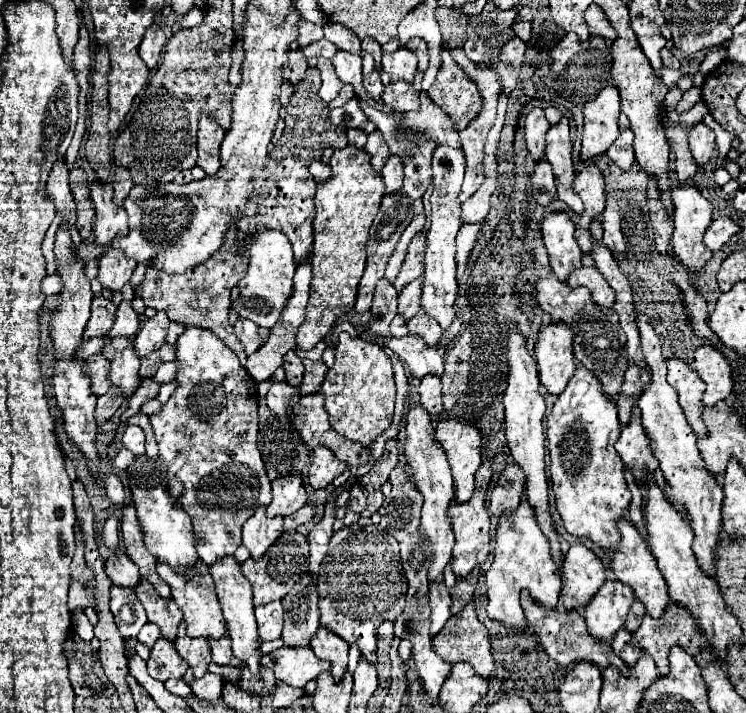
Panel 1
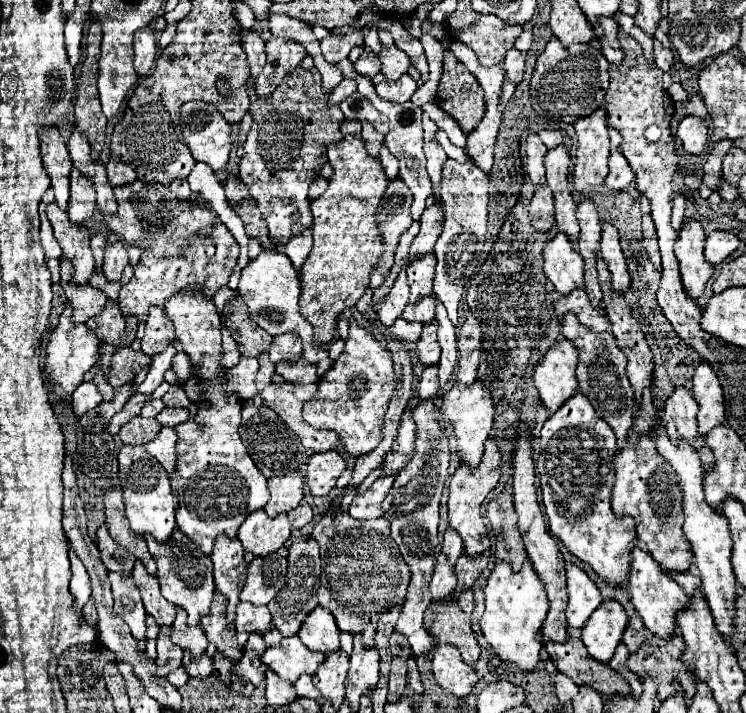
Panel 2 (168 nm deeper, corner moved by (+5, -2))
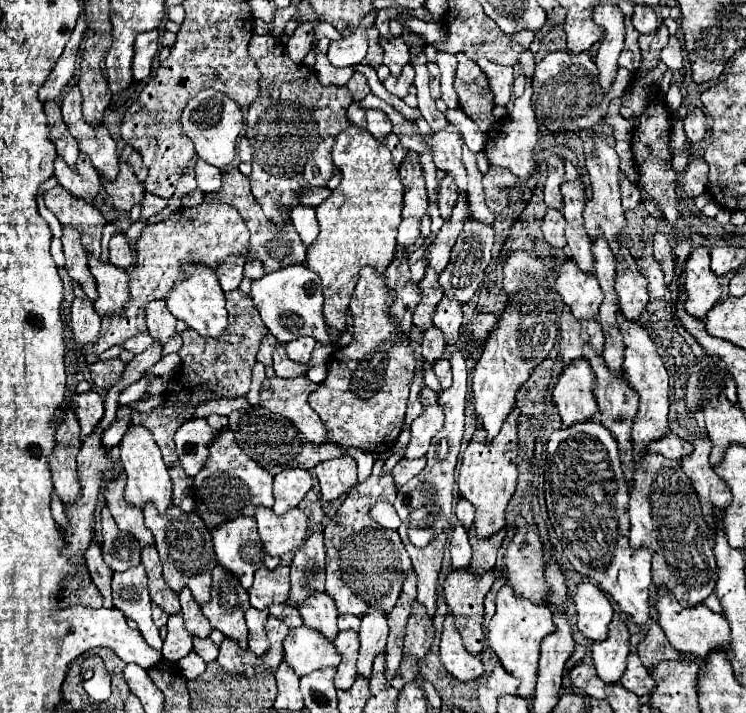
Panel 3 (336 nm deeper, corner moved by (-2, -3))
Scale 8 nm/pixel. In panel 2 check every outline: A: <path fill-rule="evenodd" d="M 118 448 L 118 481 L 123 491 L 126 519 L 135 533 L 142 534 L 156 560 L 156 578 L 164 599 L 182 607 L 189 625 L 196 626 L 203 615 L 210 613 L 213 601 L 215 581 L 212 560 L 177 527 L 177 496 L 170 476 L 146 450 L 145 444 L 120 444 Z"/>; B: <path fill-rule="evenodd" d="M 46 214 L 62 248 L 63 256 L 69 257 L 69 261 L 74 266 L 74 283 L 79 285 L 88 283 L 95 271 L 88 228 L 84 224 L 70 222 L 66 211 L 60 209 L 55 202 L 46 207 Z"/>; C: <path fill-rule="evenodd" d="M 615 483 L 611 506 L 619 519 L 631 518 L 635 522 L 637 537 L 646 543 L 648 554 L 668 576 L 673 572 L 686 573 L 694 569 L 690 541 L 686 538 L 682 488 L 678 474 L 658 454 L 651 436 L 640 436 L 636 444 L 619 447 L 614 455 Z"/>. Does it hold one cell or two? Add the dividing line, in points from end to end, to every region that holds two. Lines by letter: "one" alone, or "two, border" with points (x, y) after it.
A: two, border (176, 526), (169, 537), (163, 541), (159, 541), (149, 532), (146, 532), (143, 536)
B: one
C: one

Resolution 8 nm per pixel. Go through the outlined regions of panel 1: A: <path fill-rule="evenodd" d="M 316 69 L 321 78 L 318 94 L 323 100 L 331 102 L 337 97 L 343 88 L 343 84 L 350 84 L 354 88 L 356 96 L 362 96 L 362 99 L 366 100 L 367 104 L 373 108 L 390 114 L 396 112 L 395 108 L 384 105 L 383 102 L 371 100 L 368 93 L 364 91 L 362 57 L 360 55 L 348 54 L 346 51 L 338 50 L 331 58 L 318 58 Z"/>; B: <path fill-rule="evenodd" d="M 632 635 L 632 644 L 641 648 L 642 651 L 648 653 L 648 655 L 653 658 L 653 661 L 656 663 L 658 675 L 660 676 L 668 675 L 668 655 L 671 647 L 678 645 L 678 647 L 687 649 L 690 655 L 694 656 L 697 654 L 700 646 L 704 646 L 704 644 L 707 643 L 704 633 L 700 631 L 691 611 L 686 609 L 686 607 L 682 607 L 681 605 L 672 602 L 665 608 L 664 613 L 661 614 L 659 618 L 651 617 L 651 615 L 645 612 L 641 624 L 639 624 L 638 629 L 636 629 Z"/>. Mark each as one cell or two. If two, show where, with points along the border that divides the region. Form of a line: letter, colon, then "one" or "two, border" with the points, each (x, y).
A: two, border (330, 58), (330, 63), (336, 76), (343, 83)
B: one

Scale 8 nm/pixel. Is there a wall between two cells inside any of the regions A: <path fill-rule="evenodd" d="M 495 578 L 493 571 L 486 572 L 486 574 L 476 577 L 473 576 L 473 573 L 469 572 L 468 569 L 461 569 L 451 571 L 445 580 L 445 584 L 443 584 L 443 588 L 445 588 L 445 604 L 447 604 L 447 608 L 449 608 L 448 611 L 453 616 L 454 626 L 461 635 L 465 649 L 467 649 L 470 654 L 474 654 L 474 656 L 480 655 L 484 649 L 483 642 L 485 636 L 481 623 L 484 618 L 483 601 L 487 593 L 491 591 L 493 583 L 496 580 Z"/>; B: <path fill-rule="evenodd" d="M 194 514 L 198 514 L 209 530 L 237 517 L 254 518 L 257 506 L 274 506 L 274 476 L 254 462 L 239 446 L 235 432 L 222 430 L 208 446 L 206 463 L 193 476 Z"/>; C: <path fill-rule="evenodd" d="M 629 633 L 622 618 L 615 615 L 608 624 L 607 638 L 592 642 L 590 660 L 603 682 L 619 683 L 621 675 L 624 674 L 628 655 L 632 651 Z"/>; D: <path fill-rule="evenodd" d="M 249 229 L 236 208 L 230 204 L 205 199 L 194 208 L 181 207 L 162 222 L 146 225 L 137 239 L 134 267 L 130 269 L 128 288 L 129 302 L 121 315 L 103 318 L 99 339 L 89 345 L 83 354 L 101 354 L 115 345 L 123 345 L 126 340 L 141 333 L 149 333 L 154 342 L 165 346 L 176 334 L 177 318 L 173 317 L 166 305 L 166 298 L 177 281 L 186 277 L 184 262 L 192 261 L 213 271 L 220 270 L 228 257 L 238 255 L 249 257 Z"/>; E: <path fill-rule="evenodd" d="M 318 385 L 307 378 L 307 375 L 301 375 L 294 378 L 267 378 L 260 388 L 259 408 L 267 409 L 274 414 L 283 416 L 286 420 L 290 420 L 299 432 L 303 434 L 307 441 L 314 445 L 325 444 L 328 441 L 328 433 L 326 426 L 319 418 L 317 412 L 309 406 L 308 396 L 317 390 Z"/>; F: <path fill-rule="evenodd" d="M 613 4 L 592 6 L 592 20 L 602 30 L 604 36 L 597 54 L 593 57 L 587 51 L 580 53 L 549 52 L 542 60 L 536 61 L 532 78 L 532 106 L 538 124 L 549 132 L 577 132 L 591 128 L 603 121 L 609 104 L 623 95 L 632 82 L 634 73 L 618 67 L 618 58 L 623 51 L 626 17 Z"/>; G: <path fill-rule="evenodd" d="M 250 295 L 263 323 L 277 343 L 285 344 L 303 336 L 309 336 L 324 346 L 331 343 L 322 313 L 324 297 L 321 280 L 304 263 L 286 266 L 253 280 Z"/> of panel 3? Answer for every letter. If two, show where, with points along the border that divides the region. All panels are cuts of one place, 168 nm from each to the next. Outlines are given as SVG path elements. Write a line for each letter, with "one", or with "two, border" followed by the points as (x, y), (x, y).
A: one
B: one
C: one
D: two, border (165, 299), (153, 299), (144, 308), (148, 332)
E: one
F: two, border (594, 58), (597, 69), (597, 81), (604, 90), (608, 89), (618, 67)
G: one

